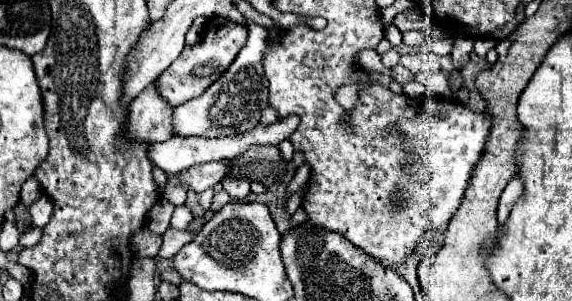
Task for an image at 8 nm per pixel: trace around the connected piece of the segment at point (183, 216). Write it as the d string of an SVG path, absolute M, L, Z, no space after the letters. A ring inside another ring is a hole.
M180 205L180 207L174 207L174 213L172 213L172 229L178 229L178 231L186 231L188 223L192 221L192 213L186 205Z

